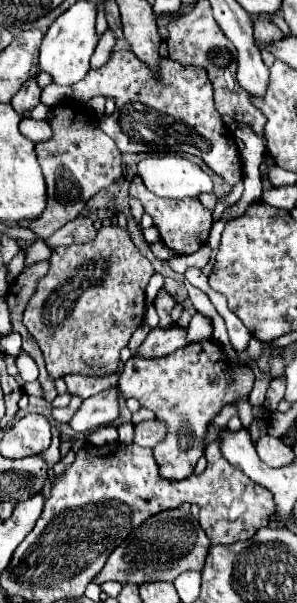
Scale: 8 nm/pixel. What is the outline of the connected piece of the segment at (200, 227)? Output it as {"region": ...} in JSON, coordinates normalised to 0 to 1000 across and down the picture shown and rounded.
{"region":[[[465,289],[438,299],[438,325],[465,328],[478,335],[485,352],[519,362],[519,375],[532,378],[552,405],[566,411],[579,411],[593,421],[606,421],[606,425],[646,421],[694,405],[700,385],[707,385],[707,375],[714,375],[721,365],[714,365],[714,348],[687,345],[667,328],[620,328],[620,332],[532,328],[505,315],[492,315],[492,308],[485,308],[478,295],[465,295]]]}

